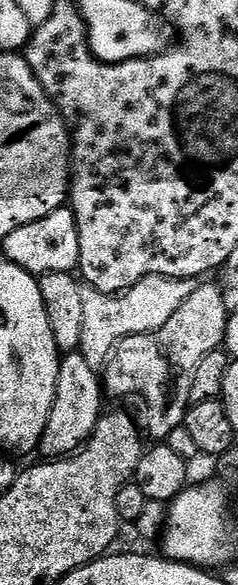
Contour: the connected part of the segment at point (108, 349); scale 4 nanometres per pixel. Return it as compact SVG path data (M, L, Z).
M149 276L140 282L136 282L136 286L132 286L127 292L117 294L97 292L95 288L89 286L83 287L84 334L82 335L80 351L84 358L88 358L88 366L92 366L96 370L105 369L107 360L114 353L114 349L118 347L121 340L127 340L130 336L160 331L164 322L168 322L168 318L172 318L172 314L176 314L176 310L180 310L180 306L184 306L184 302L188 302L188 298L192 298L192 294L198 289L198 285L197 279L172 278L169 280L167 276Z

